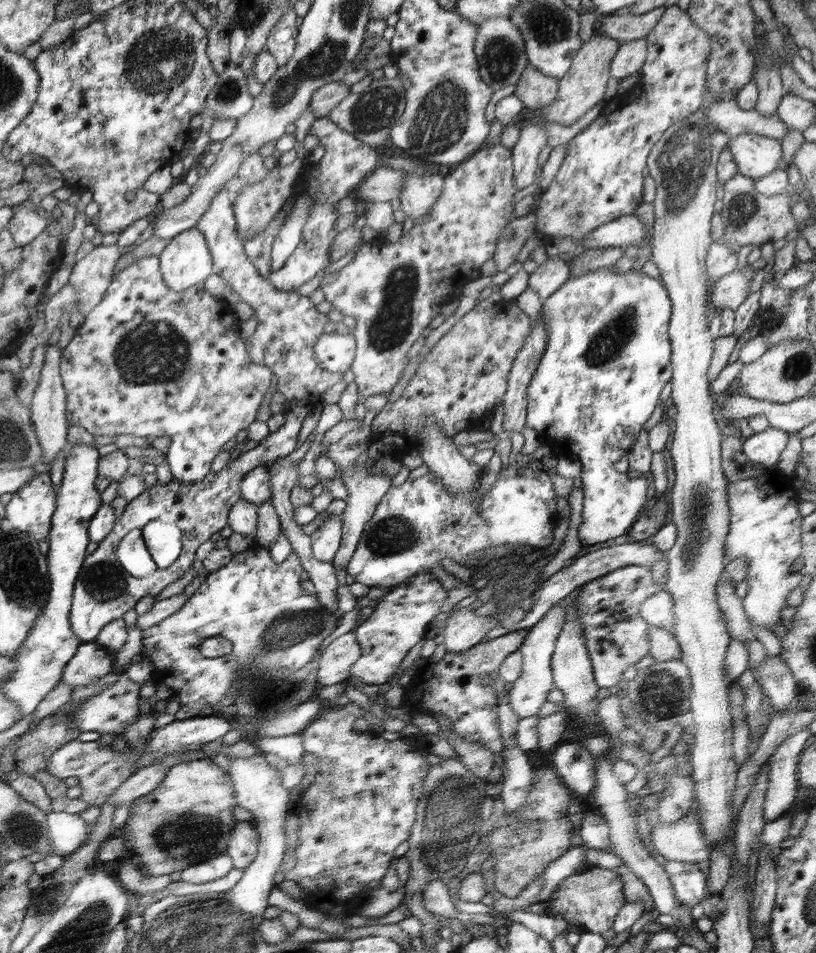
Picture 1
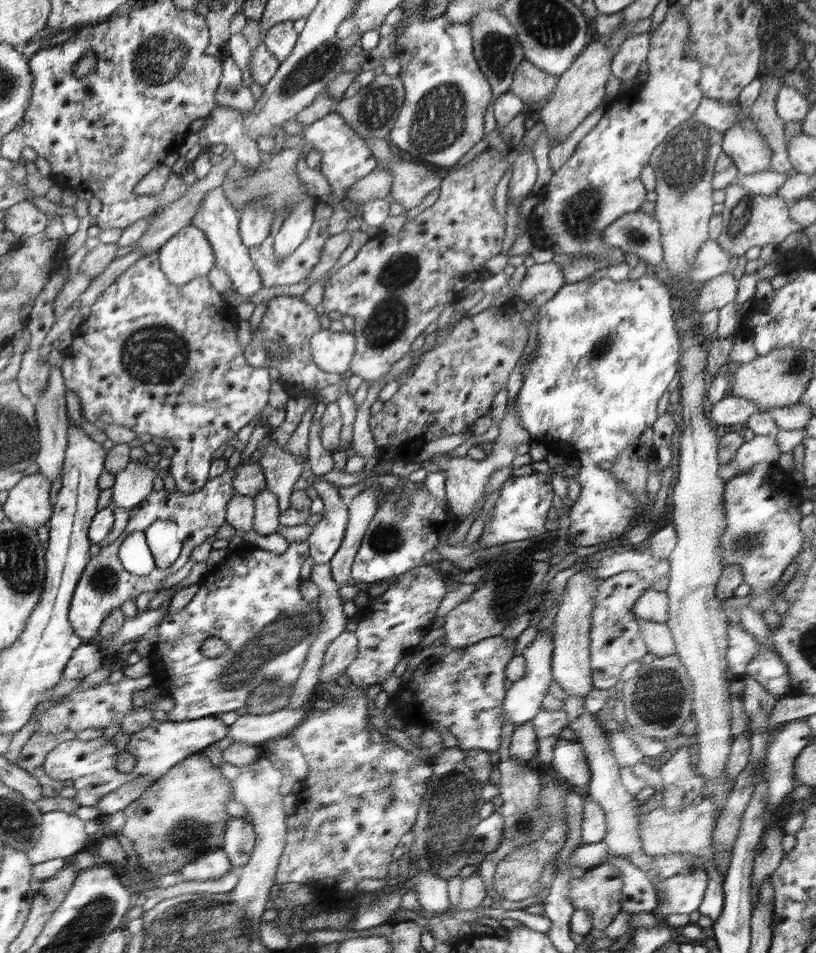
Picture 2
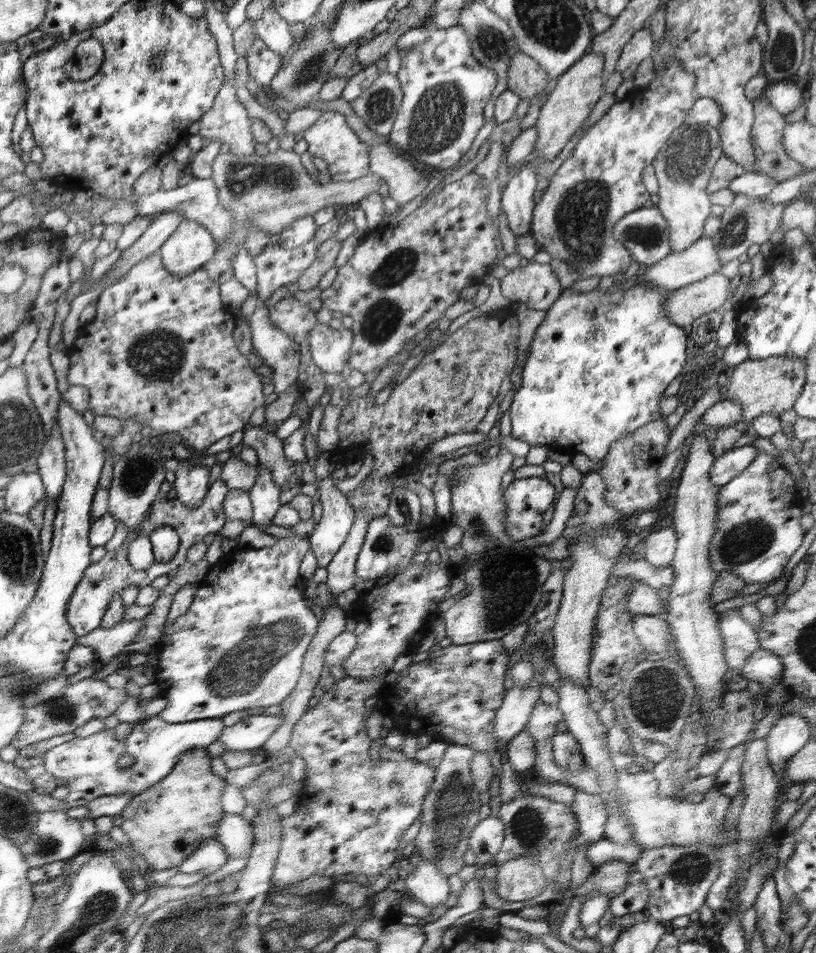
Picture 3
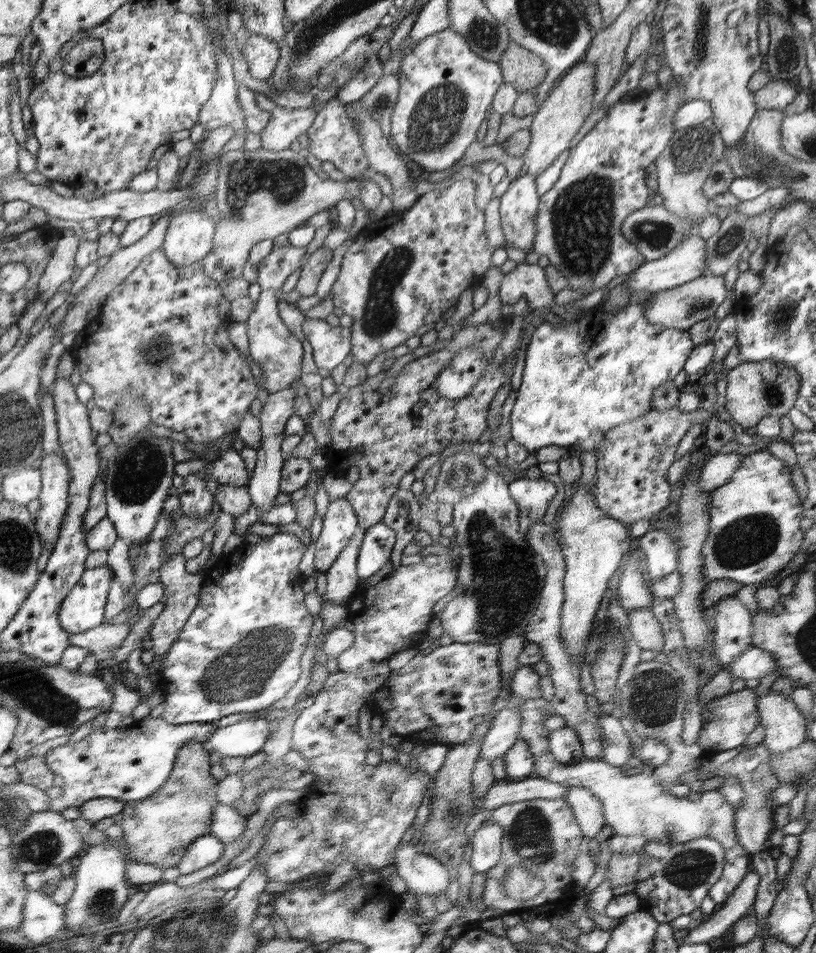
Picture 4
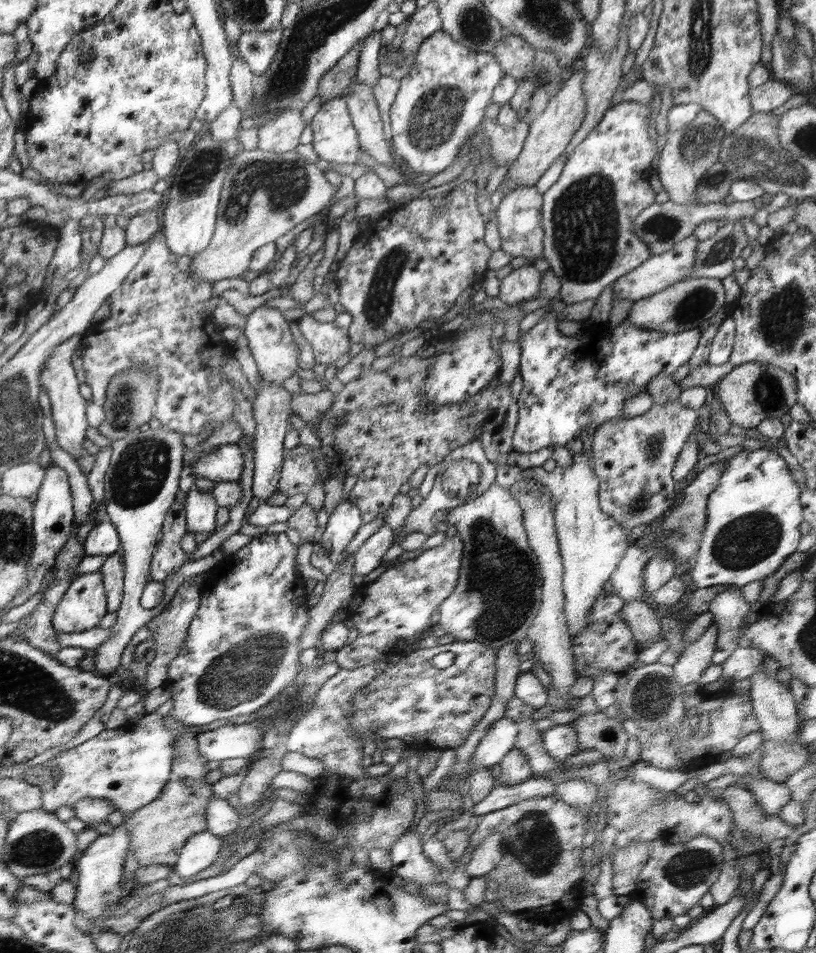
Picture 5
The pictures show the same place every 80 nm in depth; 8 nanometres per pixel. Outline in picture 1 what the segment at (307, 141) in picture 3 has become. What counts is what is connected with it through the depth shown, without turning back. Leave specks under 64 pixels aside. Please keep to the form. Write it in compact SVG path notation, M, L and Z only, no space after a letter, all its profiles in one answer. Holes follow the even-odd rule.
M328 118L314 120L308 134L318 137L319 146L323 146L326 153L318 163L305 166L302 174L293 184L292 195L294 200L300 196L307 198L308 213L310 213L303 229L301 241L280 270L272 266L273 242L276 240L277 234L281 232L282 226L285 226L286 221L288 221L292 208L296 207L296 201L294 201L293 204L292 202L284 204L273 220L270 220L270 224L244 244L245 253L249 255L254 266L279 291L297 292L302 284L310 282L316 274L326 272L326 268L331 264L329 253L332 252L333 240L339 233L336 229L336 219L338 219L339 213L334 212L334 205L342 198L346 198L356 186L364 182L366 177L380 166L376 149L362 143L347 131L340 129L334 124L334 121L330 121ZM306 176L311 178L309 184L305 181Z

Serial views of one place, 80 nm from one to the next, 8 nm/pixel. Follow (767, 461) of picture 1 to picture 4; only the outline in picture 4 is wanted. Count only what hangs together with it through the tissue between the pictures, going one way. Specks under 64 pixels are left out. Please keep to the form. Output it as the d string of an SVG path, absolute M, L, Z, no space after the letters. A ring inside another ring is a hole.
M726 453L710 455L705 461L699 485L703 491L711 493L714 489L724 486L735 470L740 468L742 454Z

